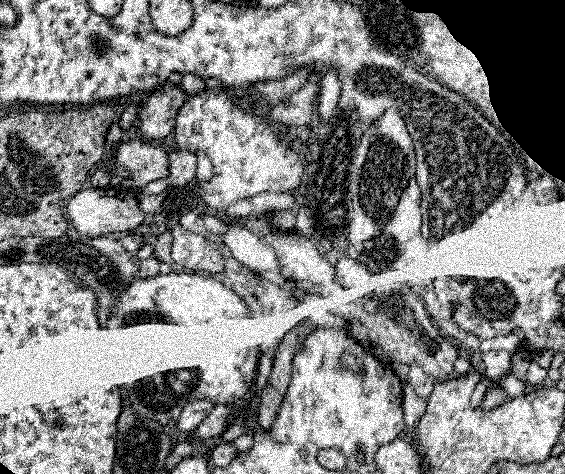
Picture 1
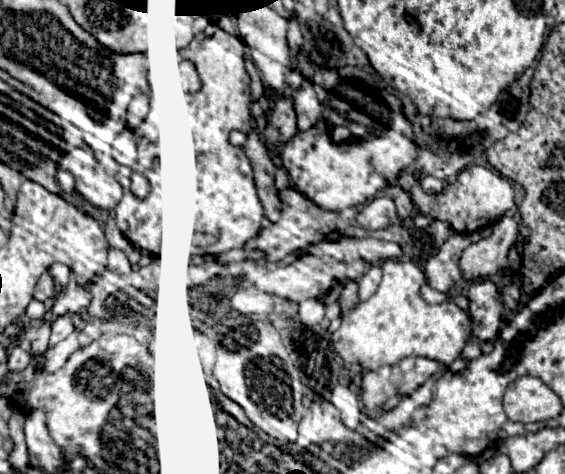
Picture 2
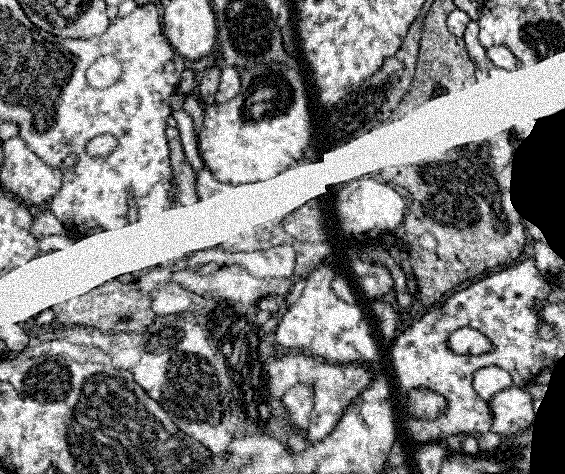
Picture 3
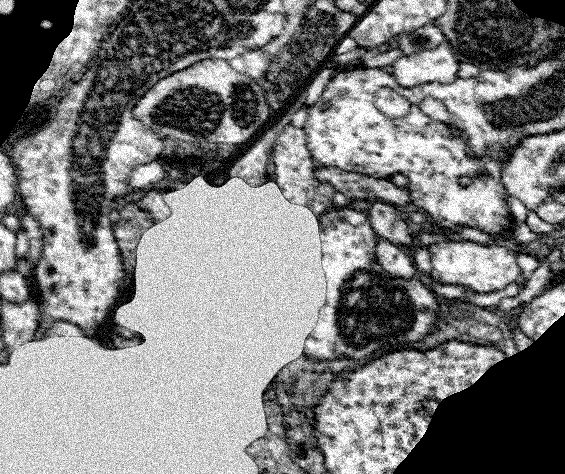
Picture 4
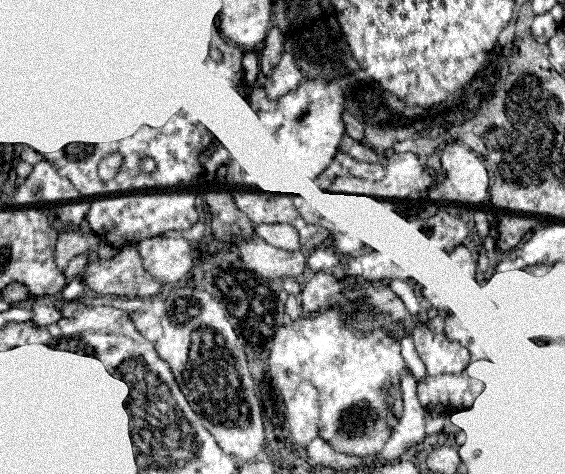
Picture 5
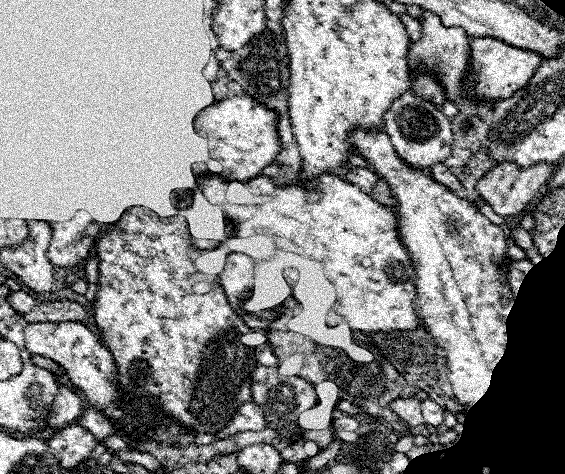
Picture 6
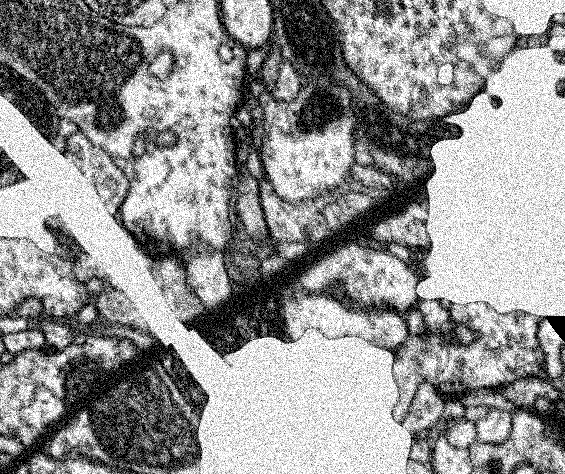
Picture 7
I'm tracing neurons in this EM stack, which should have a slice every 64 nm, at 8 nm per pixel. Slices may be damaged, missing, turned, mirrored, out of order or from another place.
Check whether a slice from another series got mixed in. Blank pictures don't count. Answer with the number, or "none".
6

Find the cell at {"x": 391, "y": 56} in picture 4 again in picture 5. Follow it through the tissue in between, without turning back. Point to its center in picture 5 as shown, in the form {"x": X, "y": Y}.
{"x": 69, "y": 245}

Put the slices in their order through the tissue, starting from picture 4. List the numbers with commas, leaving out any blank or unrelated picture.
4, 2, 1, 3, 7, 5

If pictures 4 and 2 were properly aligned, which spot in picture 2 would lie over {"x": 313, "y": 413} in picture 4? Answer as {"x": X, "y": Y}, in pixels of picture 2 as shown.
{"x": 474, "y": 115}

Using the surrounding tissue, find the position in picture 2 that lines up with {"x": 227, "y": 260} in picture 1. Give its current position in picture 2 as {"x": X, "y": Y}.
{"x": 354, "y": 231}

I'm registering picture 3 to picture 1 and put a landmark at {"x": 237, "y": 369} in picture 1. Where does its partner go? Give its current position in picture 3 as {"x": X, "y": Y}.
{"x": 218, "y": 143}

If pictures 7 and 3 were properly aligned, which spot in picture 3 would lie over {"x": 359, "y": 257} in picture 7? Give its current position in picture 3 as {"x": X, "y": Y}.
{"x": 340, "y": 310}

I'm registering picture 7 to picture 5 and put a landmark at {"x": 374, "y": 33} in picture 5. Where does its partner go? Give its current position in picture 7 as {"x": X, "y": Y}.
{"x": 370, "y": 46}

